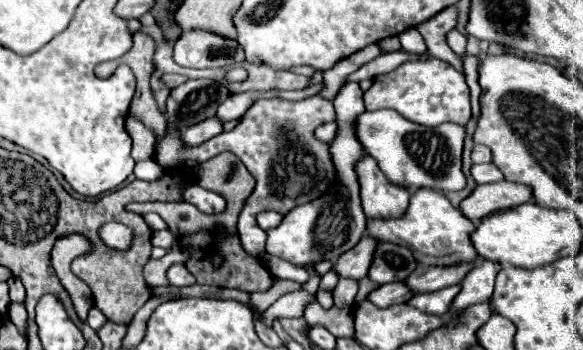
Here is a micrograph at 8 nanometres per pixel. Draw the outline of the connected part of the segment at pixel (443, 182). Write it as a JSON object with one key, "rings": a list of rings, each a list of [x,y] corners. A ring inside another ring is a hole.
{"rings":[[[392,109],[364,111],[356,119],[356,137],[364,151],[378,161],[382,173],[396,185],[410,191],[430,187],[436,191],[460,191],[466,185],[462,173],[462,139],[464,127],[444,123],[440,127],[424,127],[404,119]]]}

